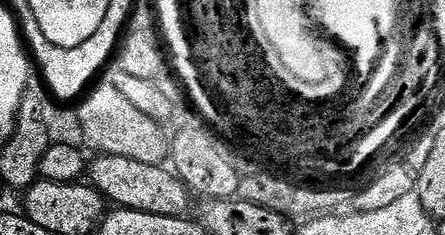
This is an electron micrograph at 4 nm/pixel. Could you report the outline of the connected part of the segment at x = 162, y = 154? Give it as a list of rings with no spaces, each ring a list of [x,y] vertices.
[[[111,81],[102,83],[86,94],[76,110],[86,146],[93,147],[97,149],[96,152],[106,156],[135,159],[136,162],[162,166],[169,157],[169,141],[161,131],[160,122],[132,106]]]

